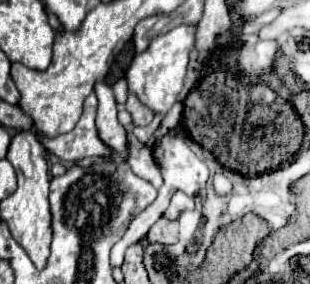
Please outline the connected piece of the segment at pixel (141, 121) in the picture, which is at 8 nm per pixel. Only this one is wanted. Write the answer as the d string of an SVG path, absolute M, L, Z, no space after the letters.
M130 95L130 97L128 97L126 109L128 109L128 113L132 115L132 125L134 125L134 127L146 127L146 125L150 125L150 121L152 121L152 117L154 117L150 109L144 109L144 105L140 105L140 101L138 101L136 95Z

